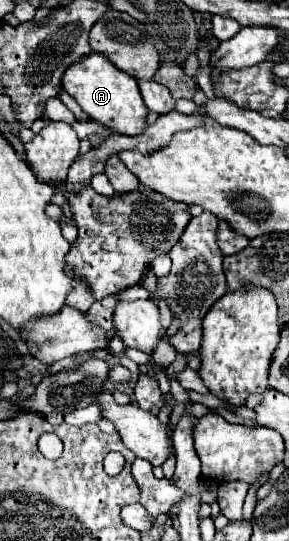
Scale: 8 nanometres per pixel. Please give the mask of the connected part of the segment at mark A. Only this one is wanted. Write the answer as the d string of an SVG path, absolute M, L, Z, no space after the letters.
M92 53L88 57L80 59L78 63L74 63L72 67L68 67L68 71L64 73L64 79L62 79L62 87L66 93L70 93L78 101L82 111L88 113L88 117L92 121L98 121L106 129L120 133L120 135L130 135L130 137L144 133L146 117L150 111L140 97L136 79L128 77L128 73L122 73L120 69L116 69L100 53Z

